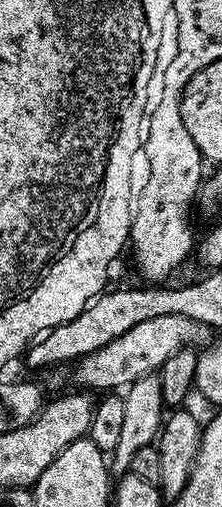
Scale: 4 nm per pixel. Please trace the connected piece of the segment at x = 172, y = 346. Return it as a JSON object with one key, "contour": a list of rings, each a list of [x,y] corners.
{"contour":[[[165,314],[152,316],[152,320],[143,320],[136,328],[128,328],[124,336],[116,336],[112,344],[104,344],[96,352],[79,358],[73,367],[74,378],[79,387],[87,391],[114,392],[119,388],[131,386],[145,374],[153,374],[168,360],[168,356],[176,356],[176,352],[193,347],[204,333],[203,327],[183,314]]]}

